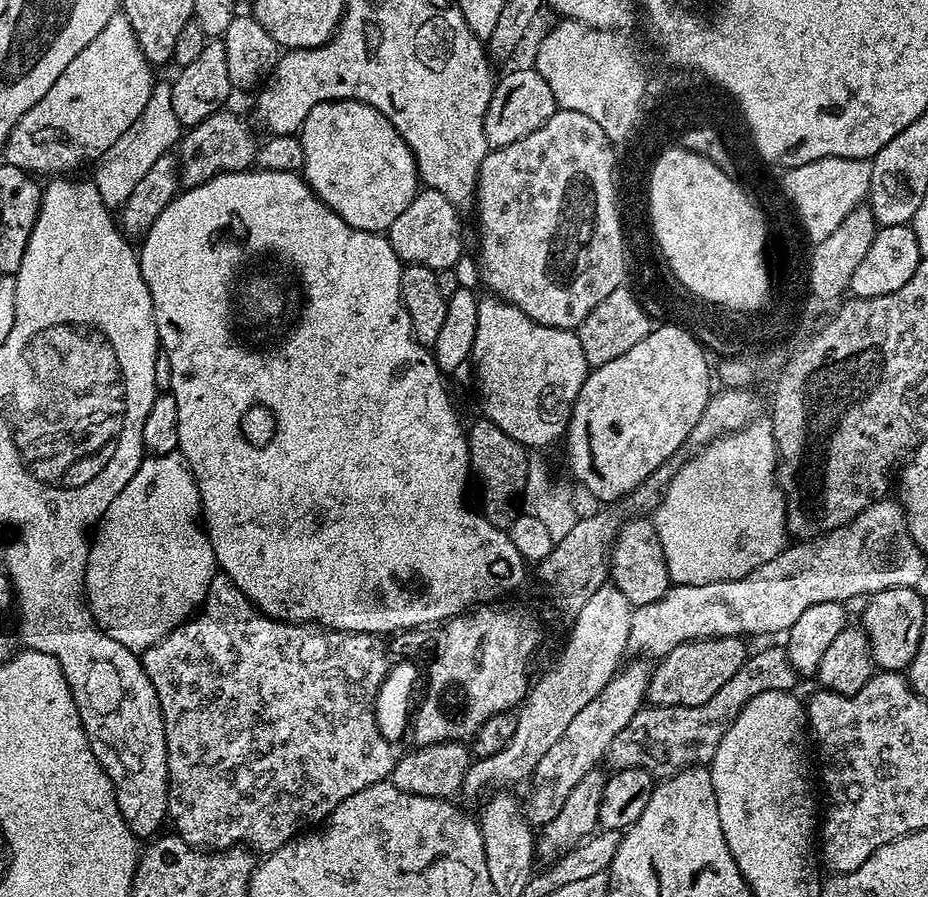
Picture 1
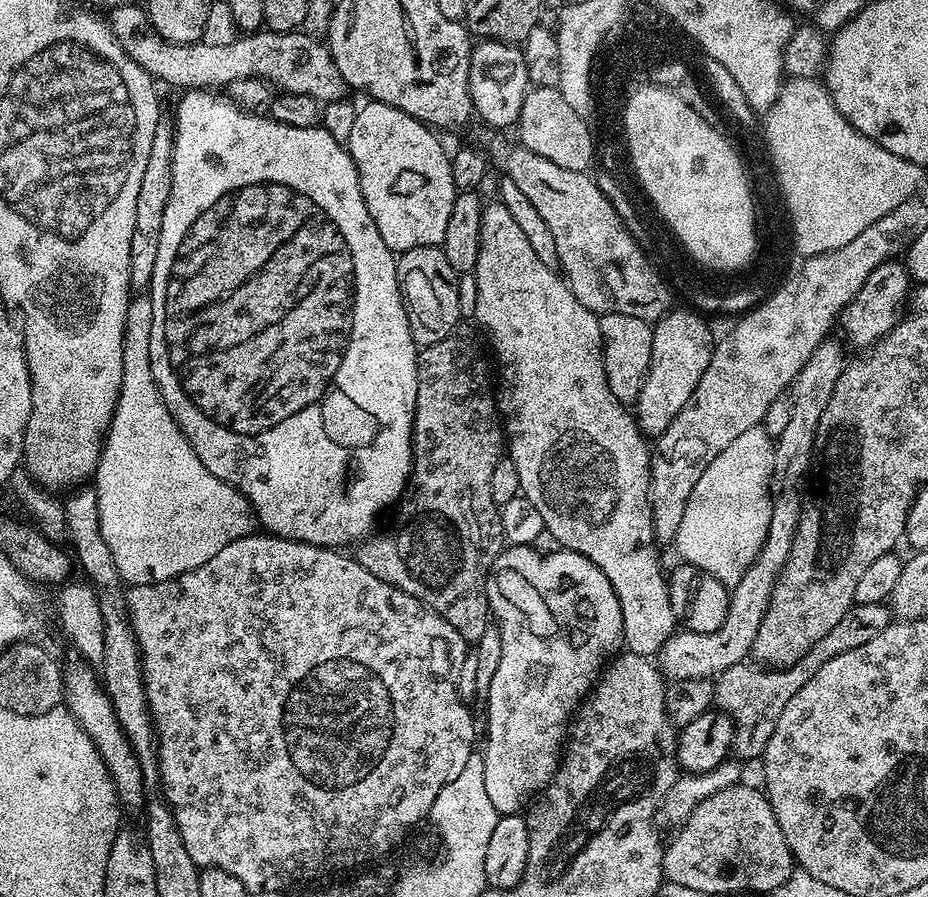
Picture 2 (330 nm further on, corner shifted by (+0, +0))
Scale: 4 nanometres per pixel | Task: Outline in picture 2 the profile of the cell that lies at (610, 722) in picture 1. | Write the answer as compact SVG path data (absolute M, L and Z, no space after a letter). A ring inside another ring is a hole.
M825 340L818 346L818 350L814 350L814 354L810 354L806 366L802 366L796 381L790 386L790 394L794 398L794 415L790 417L786 430L775 441L776 453L771 483L775 492L772 496L770 530L766 534L766 542L760 547L760 553L756 555L746 574L731 589L726 622L722 622L722 626L710 634L698 634L687 630L673 632L672 637L664 643L658 653L658 667L665 677L672 680L706 680L715 678L730 666L745 663L749 659L754 638L758 638L758 626L762 626L762 618L766 618L774 586L778 582L780 572L786 566L790 546L794 542L800 517L802 489L809 479L814 463L818 422L822 422L822 410L826 410L826 402L830 402L830 394L834 394L834 386L846 367L844 352L834 340Z

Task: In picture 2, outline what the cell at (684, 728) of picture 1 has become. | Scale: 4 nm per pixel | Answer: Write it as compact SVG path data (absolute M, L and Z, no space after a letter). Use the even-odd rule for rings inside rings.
M887 603L882 604L853 604L852 608L811 648L798 662L788 668L769 670L752 662L735 664L725 672L720 673L714 680L714 704L719 711L732 719L734 738L732 739L731 755L741 762L747 760L759 761L766 750L766 742L770 742L770 734L774 734L774 726L778 726L778 718L782 718L782 710L790 703L790 698L830 662L830 658L838 658L838 654L846 654L846 650L854 650L877 634L882 634L888 624L893 623L894 616Z

